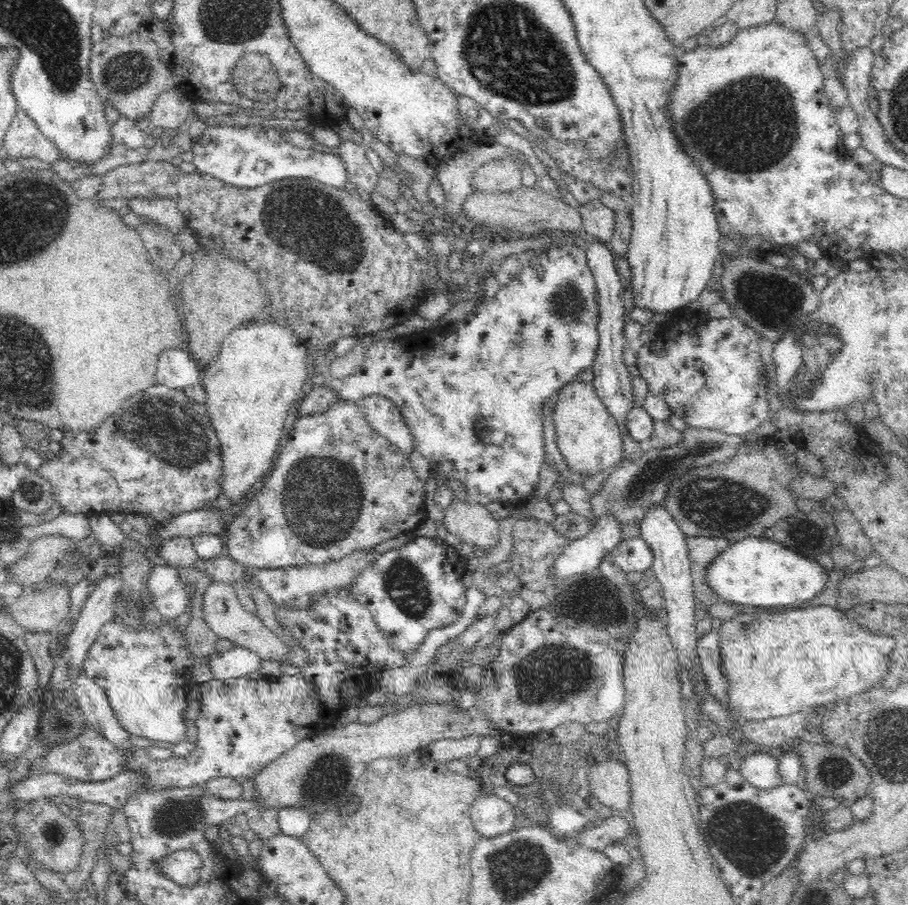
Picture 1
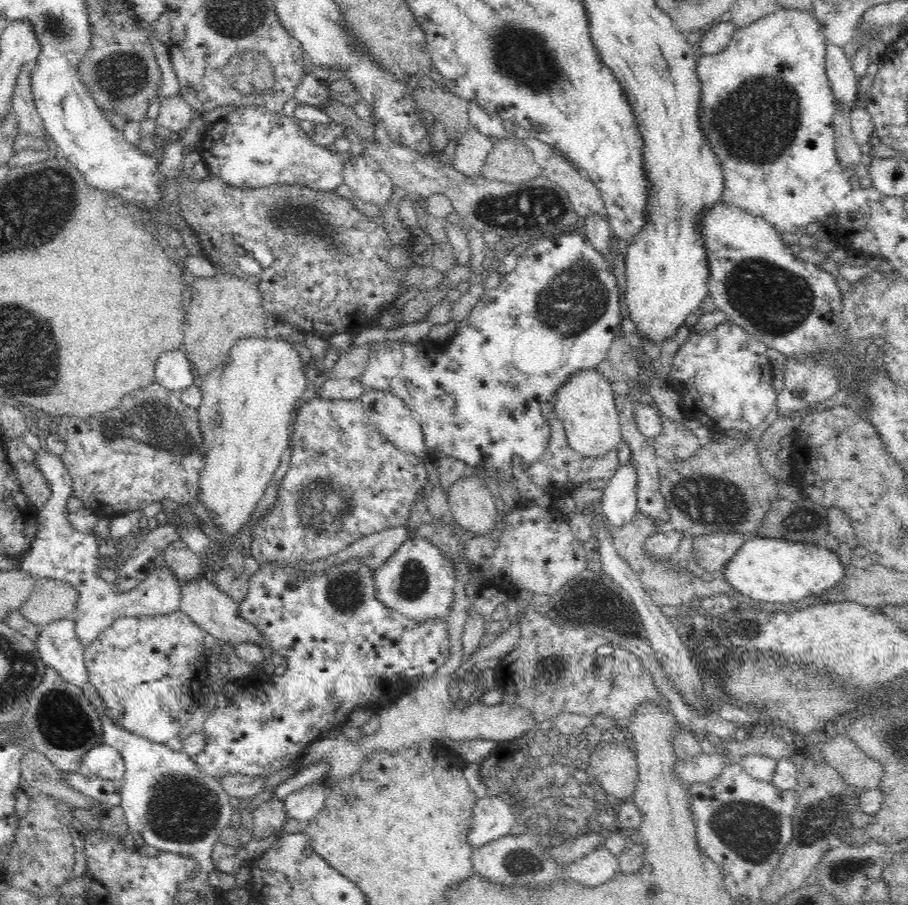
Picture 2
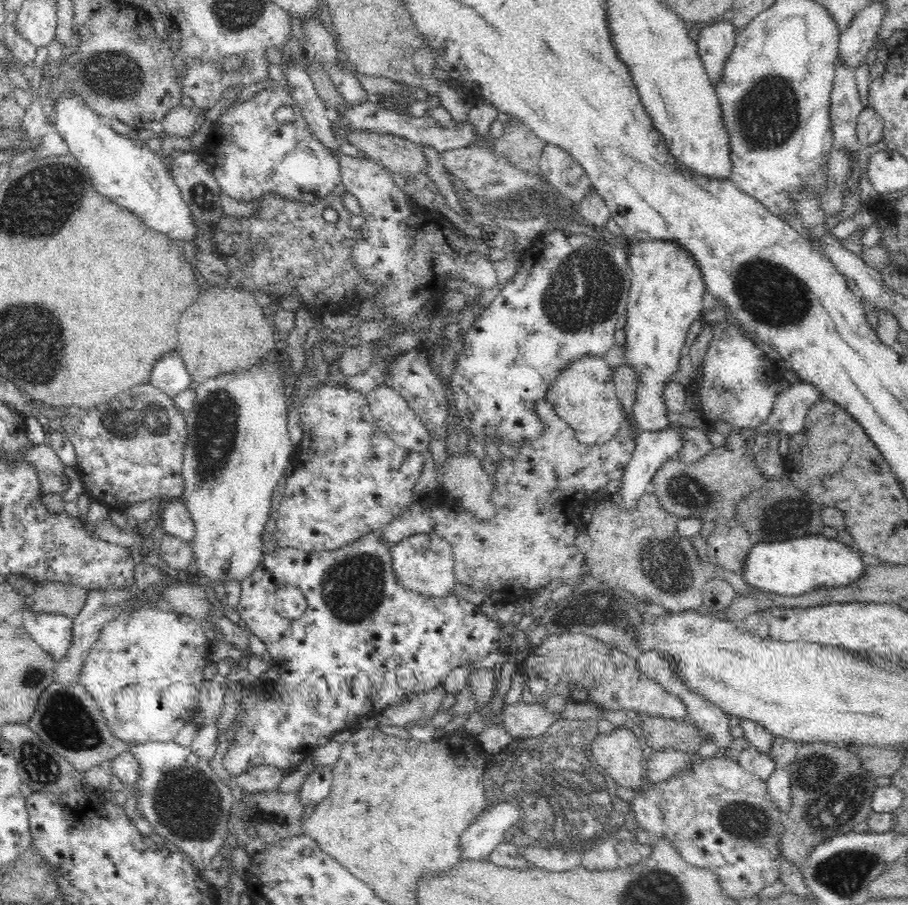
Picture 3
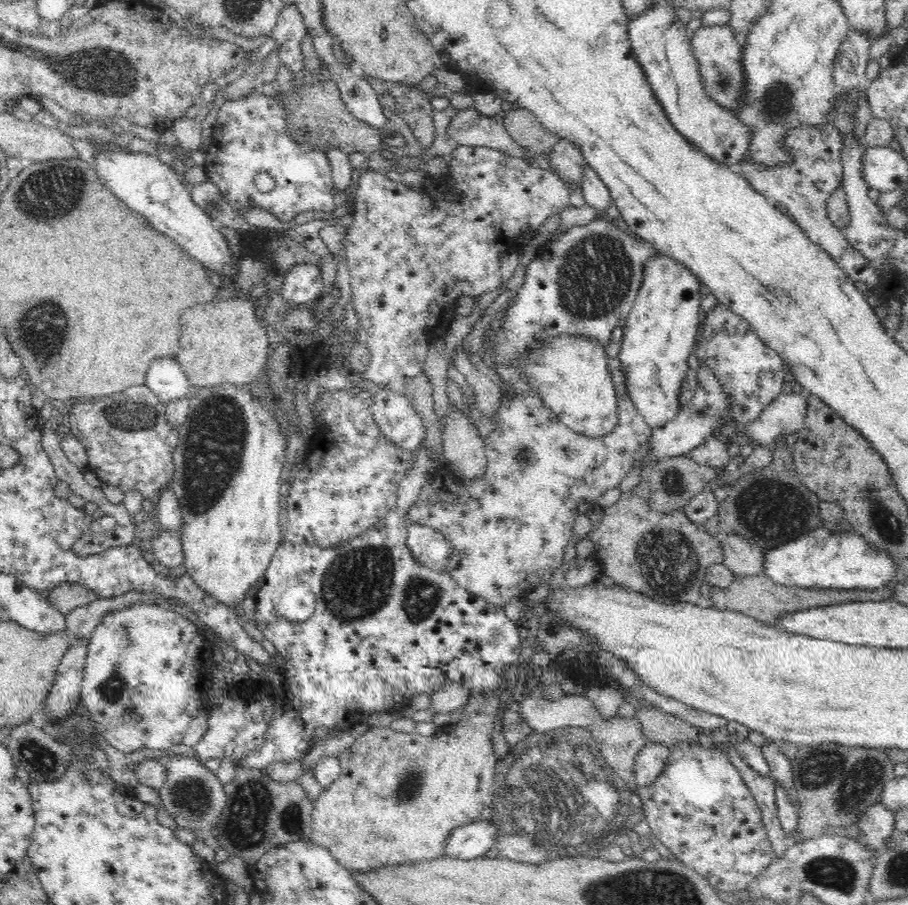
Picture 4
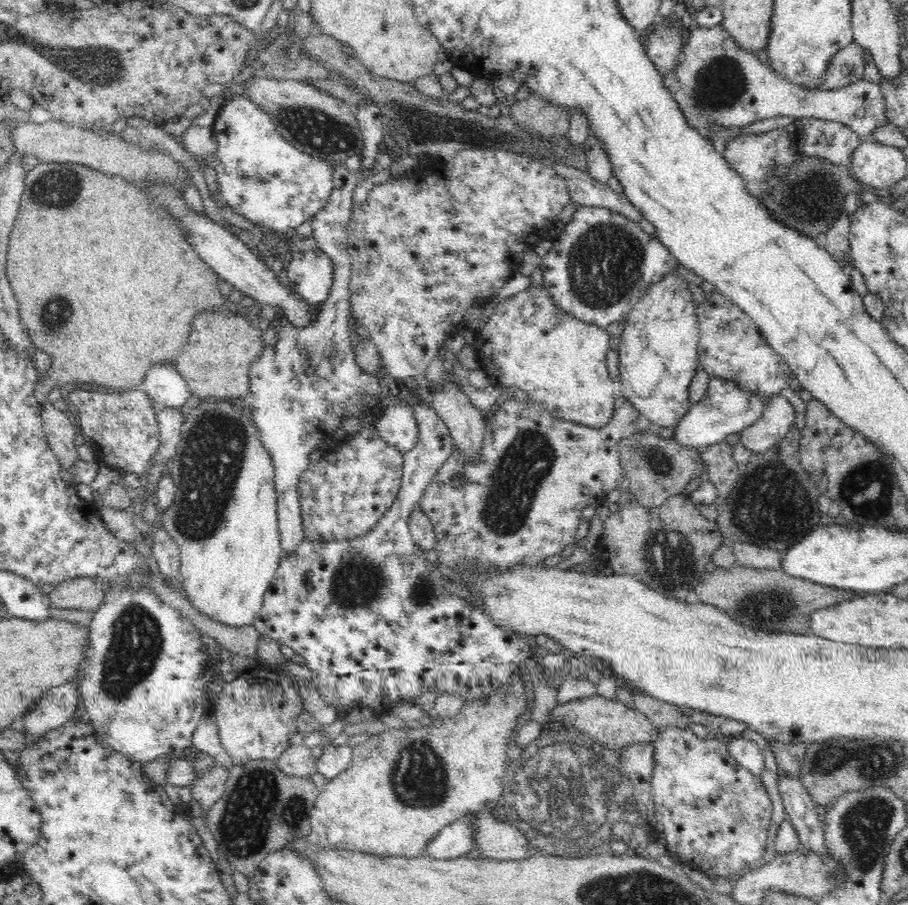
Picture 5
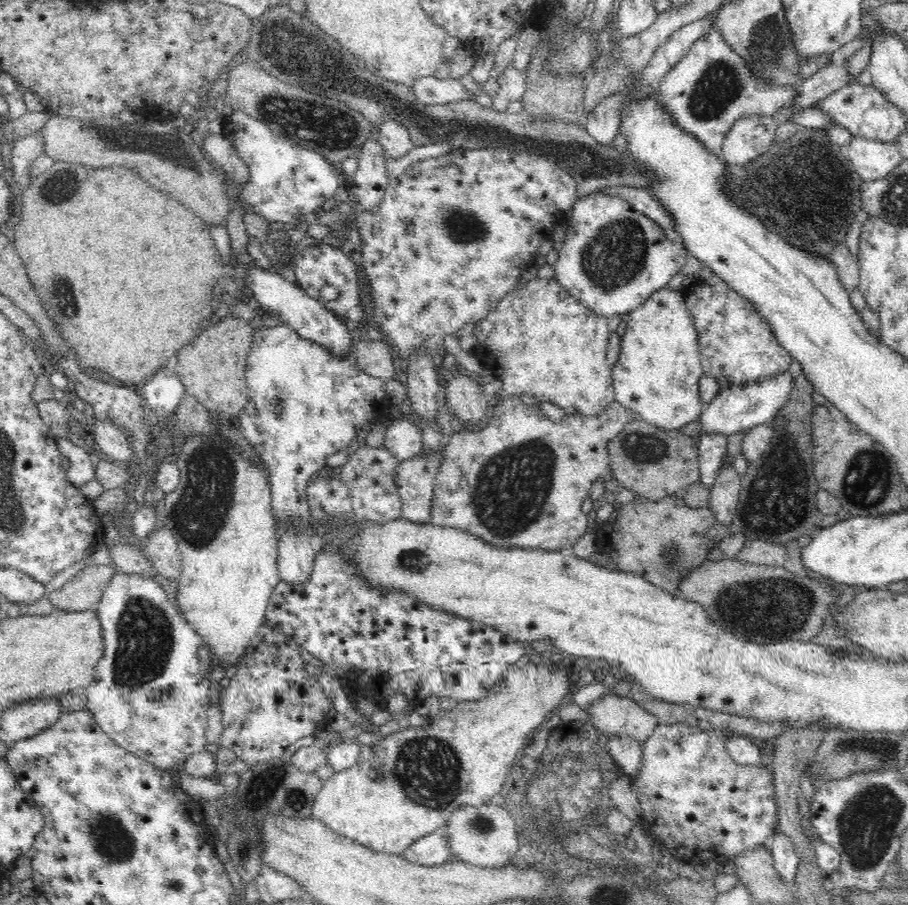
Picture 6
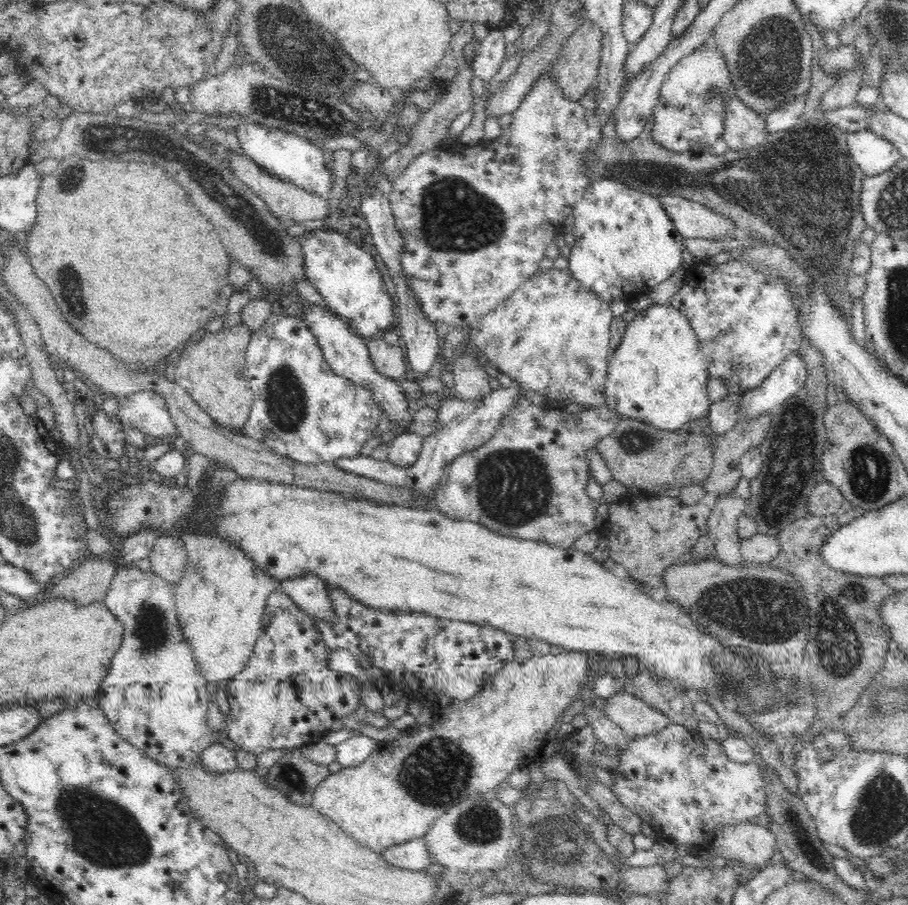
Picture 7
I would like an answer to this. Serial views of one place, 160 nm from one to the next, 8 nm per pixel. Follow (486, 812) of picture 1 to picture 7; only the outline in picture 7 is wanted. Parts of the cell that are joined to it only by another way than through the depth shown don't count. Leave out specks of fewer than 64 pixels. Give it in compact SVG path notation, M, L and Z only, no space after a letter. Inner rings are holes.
M424 837L392 846L381 854L390 865L394 865L396 868L423 871L432 864L430 849L426 847Z

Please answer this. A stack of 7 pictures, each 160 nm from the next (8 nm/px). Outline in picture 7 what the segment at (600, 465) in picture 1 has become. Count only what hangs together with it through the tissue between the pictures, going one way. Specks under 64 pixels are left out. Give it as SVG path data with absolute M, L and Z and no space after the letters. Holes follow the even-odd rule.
M552 267L544 271L539 268L492 312L488 312L476 324L470 326L467 342L473 346L481 359L490 361L499 372L508 374L513 382L521 384L523 390L538 392L560 404L574 402L586 408L601 407L606 405L604 382L610 357L613 319L608 302L580 286L576 278L572 278L569 268Z

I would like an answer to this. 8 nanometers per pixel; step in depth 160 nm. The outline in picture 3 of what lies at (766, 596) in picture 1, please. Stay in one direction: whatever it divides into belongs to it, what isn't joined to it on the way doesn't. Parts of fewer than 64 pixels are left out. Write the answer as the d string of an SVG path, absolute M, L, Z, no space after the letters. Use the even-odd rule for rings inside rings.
M806 536L794 538L784 542L760 542L752 546L746 562L743 563L741 575L750 588L757 588L762 592L773 592L782 596L802 596L822 587L841 587L858 580L865 571L866 566L860 557L860 551L854 552L850 546L829 540L824 536Z

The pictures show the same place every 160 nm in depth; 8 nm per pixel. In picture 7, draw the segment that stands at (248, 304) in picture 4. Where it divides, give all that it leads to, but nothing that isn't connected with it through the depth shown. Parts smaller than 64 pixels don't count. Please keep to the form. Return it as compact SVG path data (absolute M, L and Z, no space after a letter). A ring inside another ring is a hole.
M244 324L223 327L220 331L206 334L175 357L175 381L190 393L192 399L216 423L238 431L242 430L247 421L254 400L254 393L245 377L245 358L251 333Z

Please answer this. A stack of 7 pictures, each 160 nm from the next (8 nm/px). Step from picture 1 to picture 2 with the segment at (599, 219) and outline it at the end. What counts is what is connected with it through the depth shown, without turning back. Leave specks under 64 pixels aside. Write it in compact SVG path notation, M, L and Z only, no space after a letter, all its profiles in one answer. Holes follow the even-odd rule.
M520 139L533 152L536 162L541 166L542 176L558 183L567 193L577 215L588 218L599 214L607 218L606 207L600 189L581 172L578 173L570 161L562 157L562 152L537 139Z

